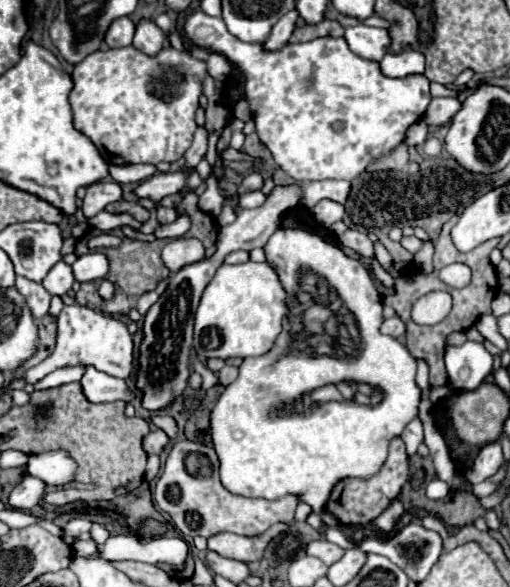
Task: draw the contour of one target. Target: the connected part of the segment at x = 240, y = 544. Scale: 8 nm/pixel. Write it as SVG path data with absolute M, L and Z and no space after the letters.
M276 525L258 537L242 537L236 533L218 533L208 539L208 549L216 551L222 557L230 557L230 559L236 559L242 563L252 563L252 561L262 559L266 545L280 531L282 531L282 525Z

